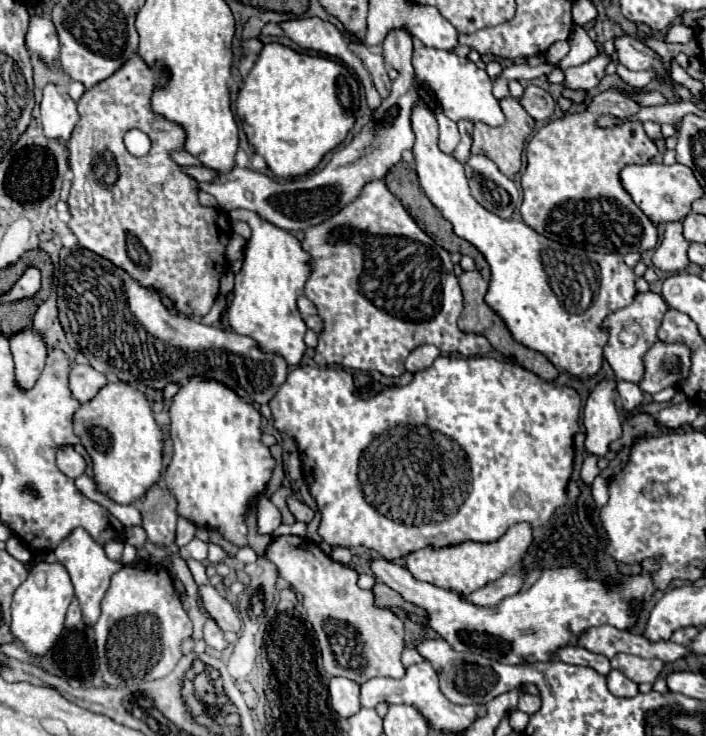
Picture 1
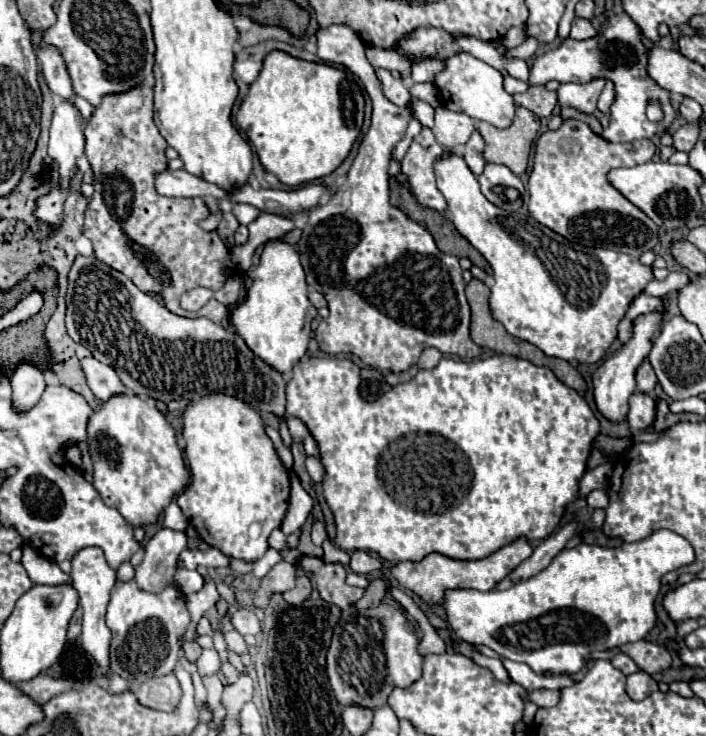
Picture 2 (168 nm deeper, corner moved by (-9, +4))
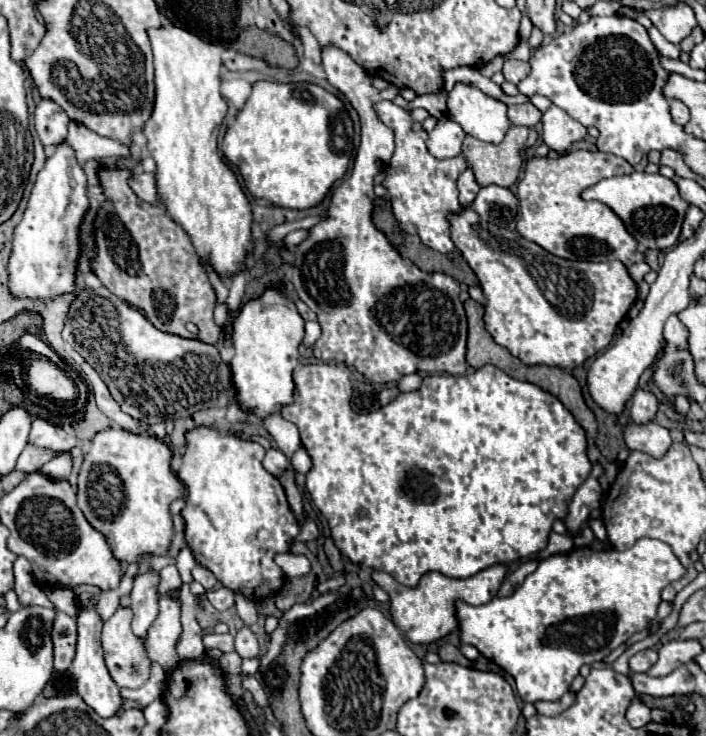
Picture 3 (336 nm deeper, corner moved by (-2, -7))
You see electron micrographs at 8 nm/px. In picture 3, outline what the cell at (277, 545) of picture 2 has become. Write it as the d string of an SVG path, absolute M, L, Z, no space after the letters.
M291 551L277 555L275 563L281 567L281 571L285 573L285 577L293 577L293 575L299 577L299 575L309 573L309 569L311 569L309 559L305 555L295 555Z

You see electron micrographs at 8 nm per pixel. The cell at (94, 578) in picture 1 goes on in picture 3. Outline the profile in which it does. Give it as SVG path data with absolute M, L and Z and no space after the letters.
M89 599L89 601L79 601L79 613L77 613L77 653L71 665L71 675L77 681L77 693L83 697L83 701L95 709L101 717L111 717L121 709L121 697L119 697L119 687L113 683L107 667L105 667L105 659L103 659L103 651L101 651L101 615L97 613L97 601Z

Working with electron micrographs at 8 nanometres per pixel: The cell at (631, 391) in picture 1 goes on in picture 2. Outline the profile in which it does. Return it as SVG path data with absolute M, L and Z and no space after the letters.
M640 392L632 394L626 420L628 420L628 426L632 432L648 430L656 420L656 402L650 396L644 396Z

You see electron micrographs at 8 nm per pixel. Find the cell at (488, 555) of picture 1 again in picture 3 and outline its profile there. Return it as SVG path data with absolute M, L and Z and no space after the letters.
M501 563L487 567L467 579L451 579L437 571L431 571L421 577L417 587L405 587L399 581L395 581L389 573L383 573L383 571L375 571L371 577L381 589L387 591L391 601L393 623L405 633L405 637L413 643L431 643L439 637L445 637L457 627L457 619L455 619L457 599L465 603L489 603L497 595L505 573L507 573L507 565L501 565Z

